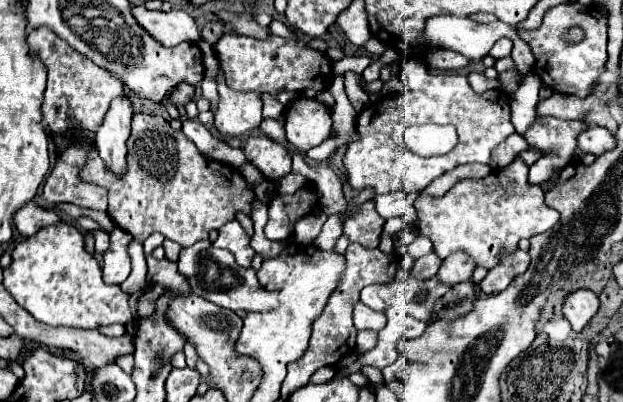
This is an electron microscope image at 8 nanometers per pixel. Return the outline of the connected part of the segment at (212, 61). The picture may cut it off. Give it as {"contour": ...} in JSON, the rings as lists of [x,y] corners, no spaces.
{"contour":[[[203,39],[197,43],[199,45],[199,49],[201,49],[201,53],[203,53],[203,65],[205,65],[205,75],[207,75],[207,79],[211,79],[211,81],[217,81],[217,71],[221,69],[219,67],[219,61],[217,61],[217,57],[213,55],[213,47],[209,45],[209,43],[205,43]]]}

